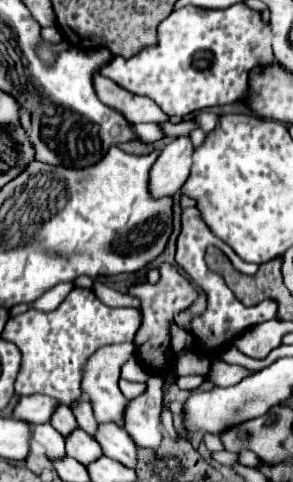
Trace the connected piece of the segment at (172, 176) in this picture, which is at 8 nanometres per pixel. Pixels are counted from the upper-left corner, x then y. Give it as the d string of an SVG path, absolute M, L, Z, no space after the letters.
M178 137L160 151L150 171L150 193L154 195L154 199L176 195L180 191L190 173L192 151L194 145L188 137Z

